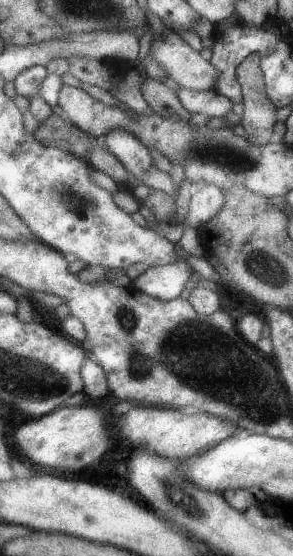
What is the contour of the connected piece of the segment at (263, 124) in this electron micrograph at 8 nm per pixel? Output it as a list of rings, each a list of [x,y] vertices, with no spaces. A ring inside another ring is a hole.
[[[248,55],[236,67],[244,112],[240,119],[244,138],[253,145],[269,144],[277,108],[268,99],[257,55]]]

